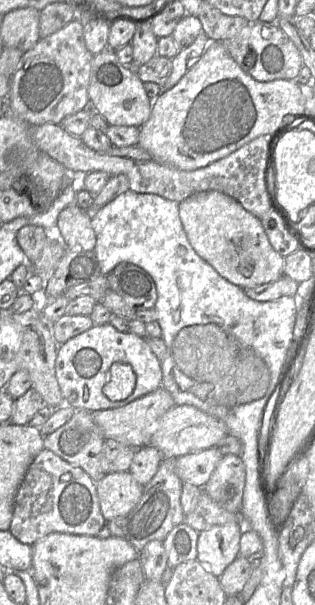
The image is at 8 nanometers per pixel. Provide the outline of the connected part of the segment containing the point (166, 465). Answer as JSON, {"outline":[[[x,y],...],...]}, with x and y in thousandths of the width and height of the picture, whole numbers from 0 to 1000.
{"outline":[[[517,757],[489,788],[454,803],[451,818],[429,838],[400,851],[340,861],[352,886],[406,894],[441,914],[467,898],[514,894],[533,881],[581,863],[584,846],[571,833],[578,797],[556,780],[559,757]]]}

